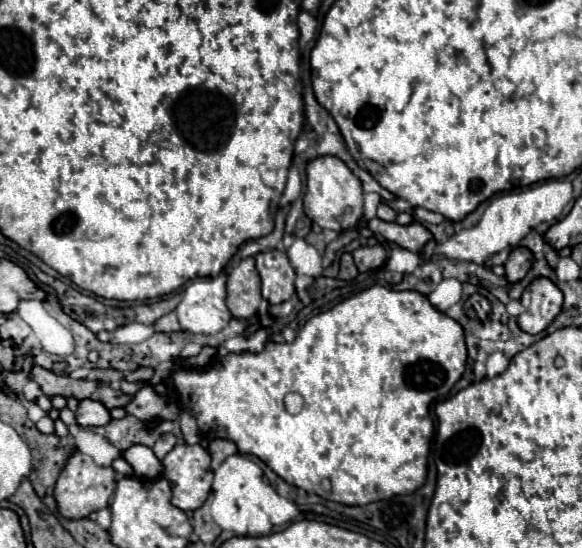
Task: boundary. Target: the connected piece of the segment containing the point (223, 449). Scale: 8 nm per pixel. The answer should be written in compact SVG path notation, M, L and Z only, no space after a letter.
M214 439L208 445L208 453L212 457L212 469L216 469L226 457L236 453L236 445L230 439Z

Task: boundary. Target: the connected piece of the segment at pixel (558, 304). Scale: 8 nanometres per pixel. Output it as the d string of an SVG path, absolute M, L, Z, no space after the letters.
M540 277L540 279L534 279L528 287L526 287L526 291L524 291L524 295L522 295L522 307L524 307L524 311L520 313L520 317L518 317L518 325L520 325L520 329L522 331L526 331L526 333L542 333L554 319L556 319L556 315L562 311L562 291L550 281L550 279L544 279L544 277Z

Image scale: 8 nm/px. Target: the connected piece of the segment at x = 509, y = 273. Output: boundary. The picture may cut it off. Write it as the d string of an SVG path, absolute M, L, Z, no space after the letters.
M516 247L510 251L508 261L504 263L506 269L506 279L508 283L518 283L520 279L524 279L524 275L530 271L534 261L534 255L530 253L530 249L526 247Z

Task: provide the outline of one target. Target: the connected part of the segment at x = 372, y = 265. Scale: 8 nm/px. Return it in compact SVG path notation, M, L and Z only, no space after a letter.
M376 245L376 247L360 247L352 253L354 261L356 261L356 267L358 271L372 271L372 269L378 269L386 263L386 249Z

